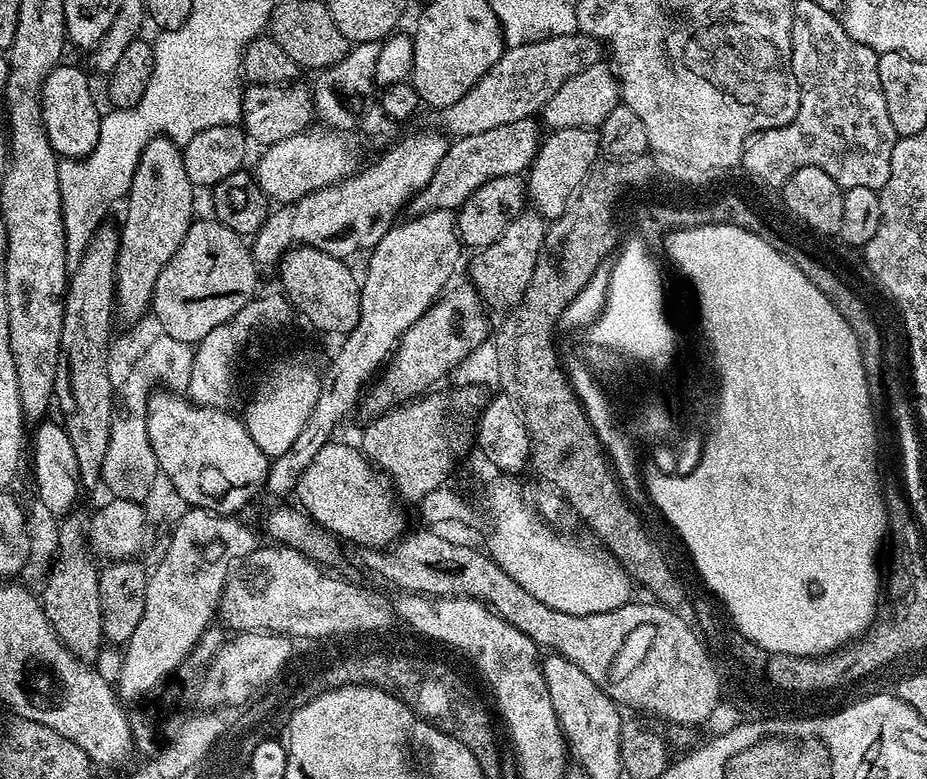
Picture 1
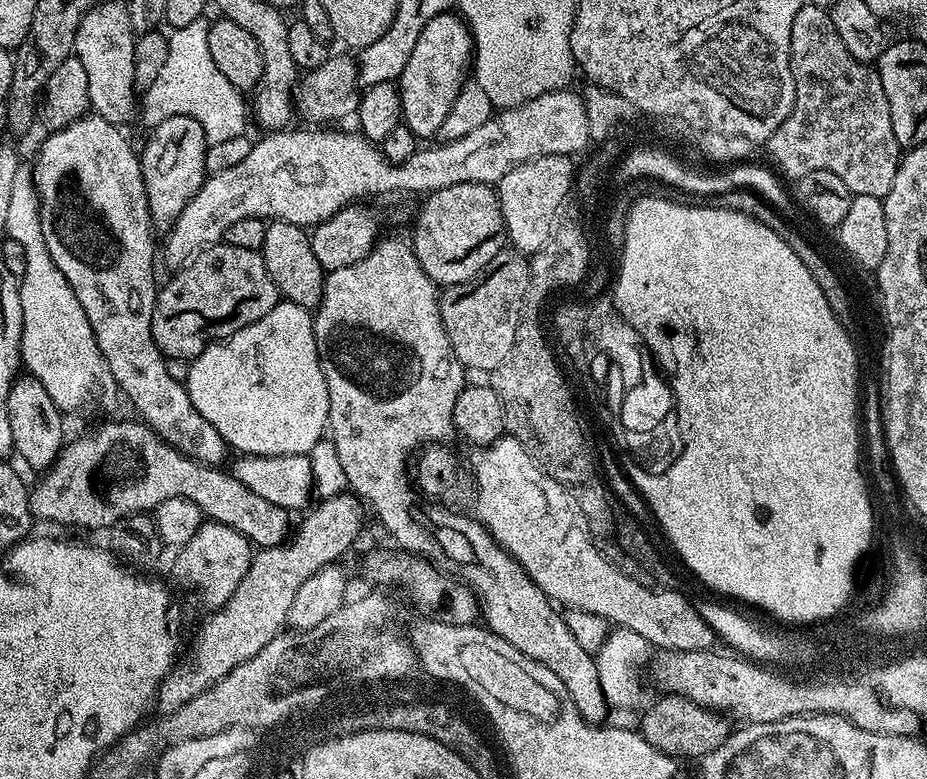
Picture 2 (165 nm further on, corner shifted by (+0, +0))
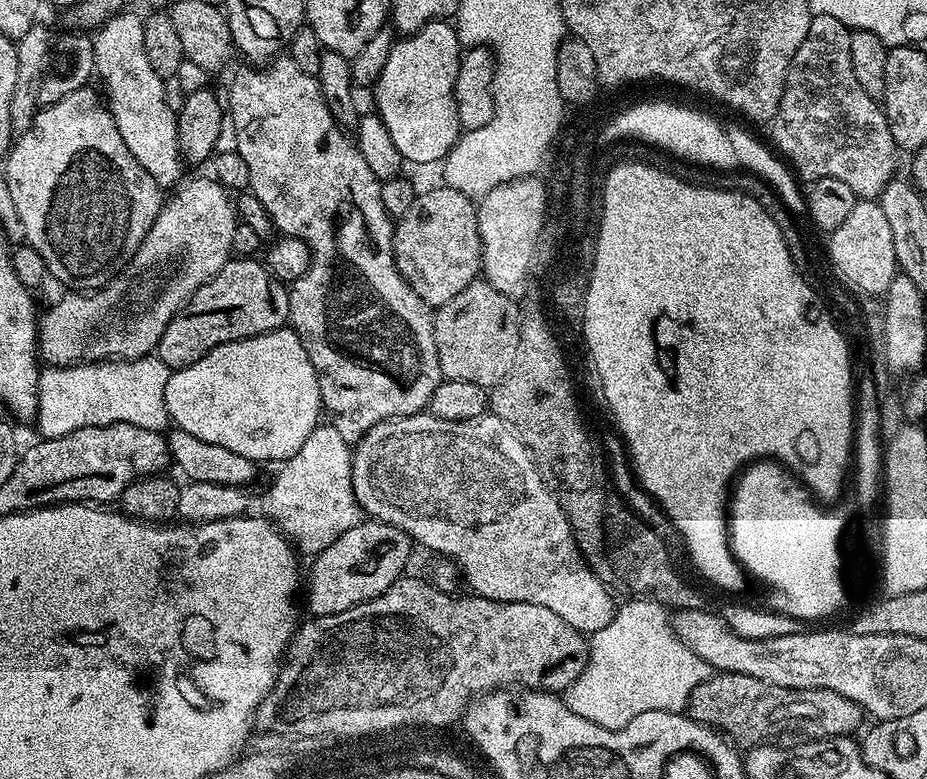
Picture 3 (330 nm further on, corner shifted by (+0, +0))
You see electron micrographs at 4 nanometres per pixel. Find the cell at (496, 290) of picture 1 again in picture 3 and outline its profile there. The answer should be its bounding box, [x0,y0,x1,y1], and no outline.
[434,278,520,390]

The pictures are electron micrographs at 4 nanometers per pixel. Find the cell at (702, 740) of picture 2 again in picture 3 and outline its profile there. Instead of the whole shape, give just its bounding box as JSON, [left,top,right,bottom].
[686,672,866,750]

